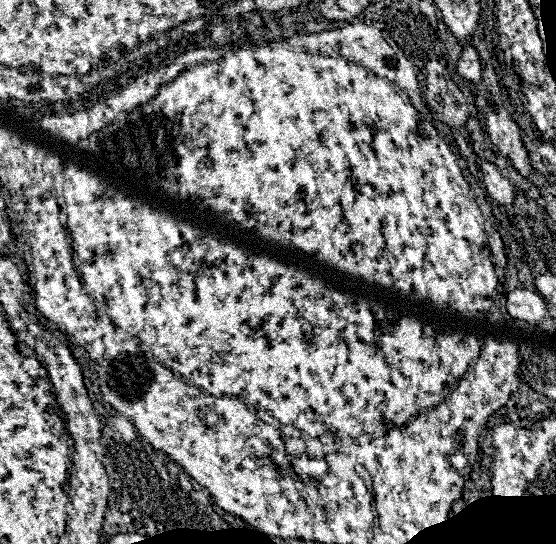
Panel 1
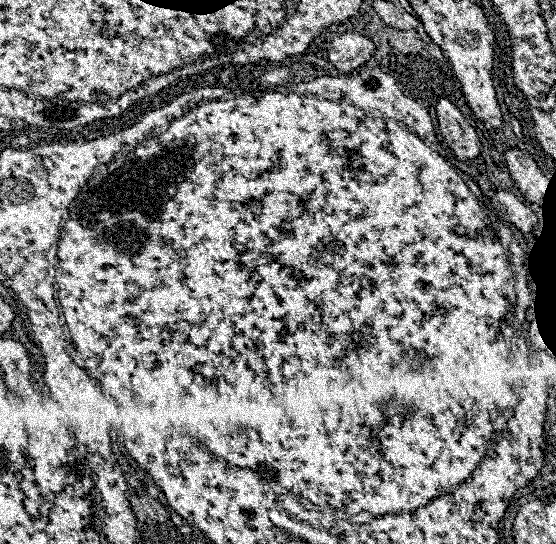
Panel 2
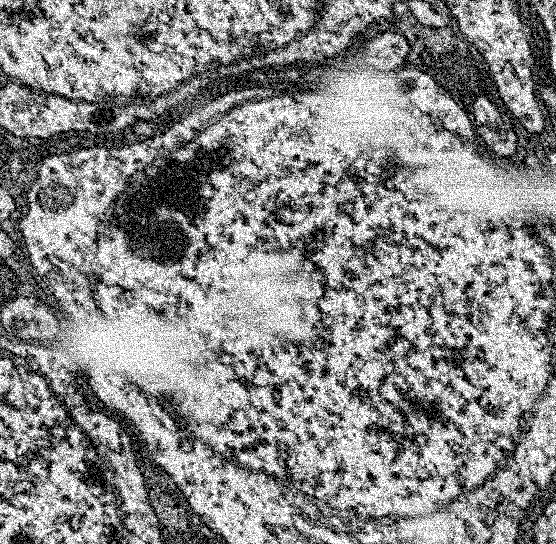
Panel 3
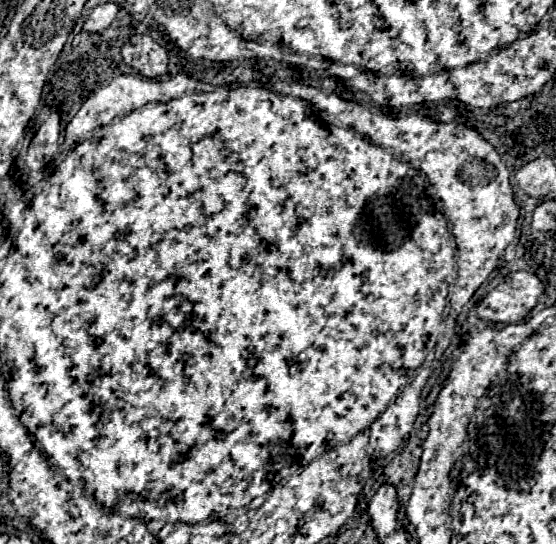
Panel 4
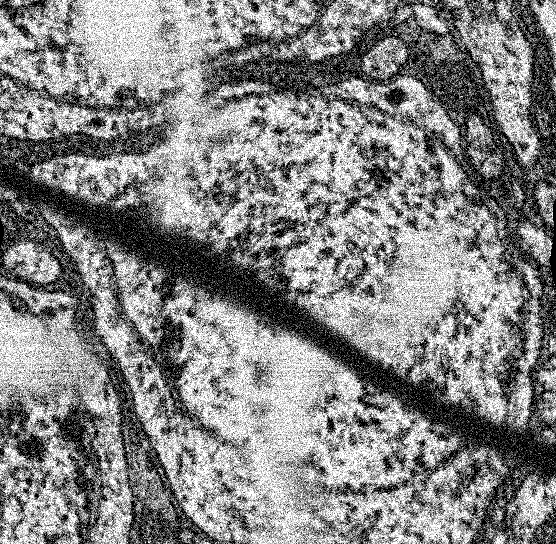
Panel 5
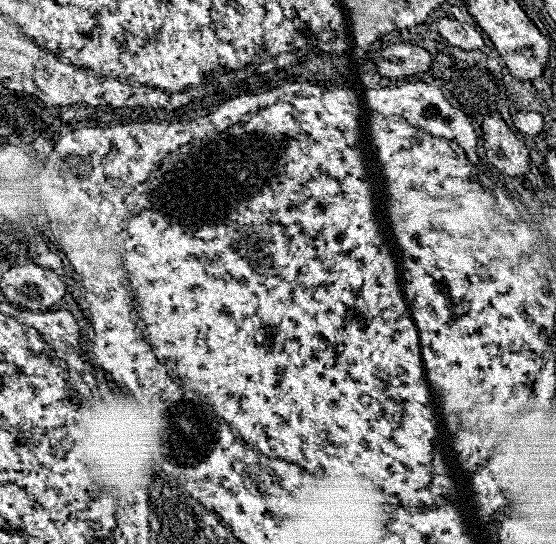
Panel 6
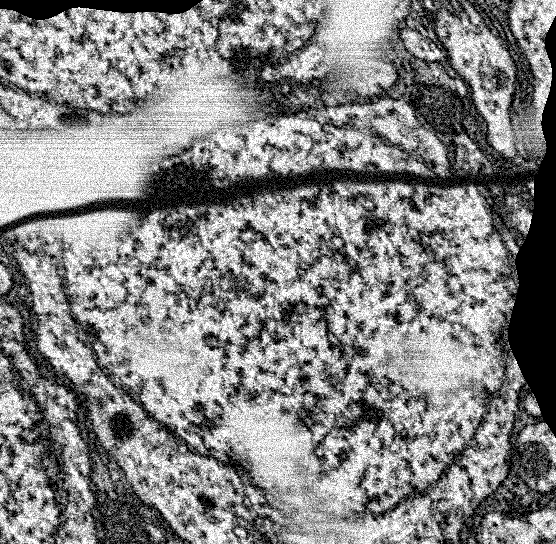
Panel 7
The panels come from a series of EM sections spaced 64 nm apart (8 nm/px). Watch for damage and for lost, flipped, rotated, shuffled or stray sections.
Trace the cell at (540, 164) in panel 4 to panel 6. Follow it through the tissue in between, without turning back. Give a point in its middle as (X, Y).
(11, 163)

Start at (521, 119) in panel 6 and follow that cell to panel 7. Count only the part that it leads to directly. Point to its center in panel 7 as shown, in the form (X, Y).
(476, 55)

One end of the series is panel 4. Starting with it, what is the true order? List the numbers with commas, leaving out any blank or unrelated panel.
4, 5, 3, 2, 7, 1, 6

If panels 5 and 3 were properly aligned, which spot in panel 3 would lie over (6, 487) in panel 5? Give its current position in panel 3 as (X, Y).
(32, 533)

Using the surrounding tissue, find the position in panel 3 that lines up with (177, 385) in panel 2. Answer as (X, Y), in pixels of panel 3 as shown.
(220, 387)

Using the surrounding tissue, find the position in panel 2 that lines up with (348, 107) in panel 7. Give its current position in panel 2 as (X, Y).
(328, 82)

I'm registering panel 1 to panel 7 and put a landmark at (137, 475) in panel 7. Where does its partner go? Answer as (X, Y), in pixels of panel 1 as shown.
(146, 421)

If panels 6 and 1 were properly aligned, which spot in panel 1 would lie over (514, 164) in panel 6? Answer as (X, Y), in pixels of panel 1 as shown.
(453, 113)

